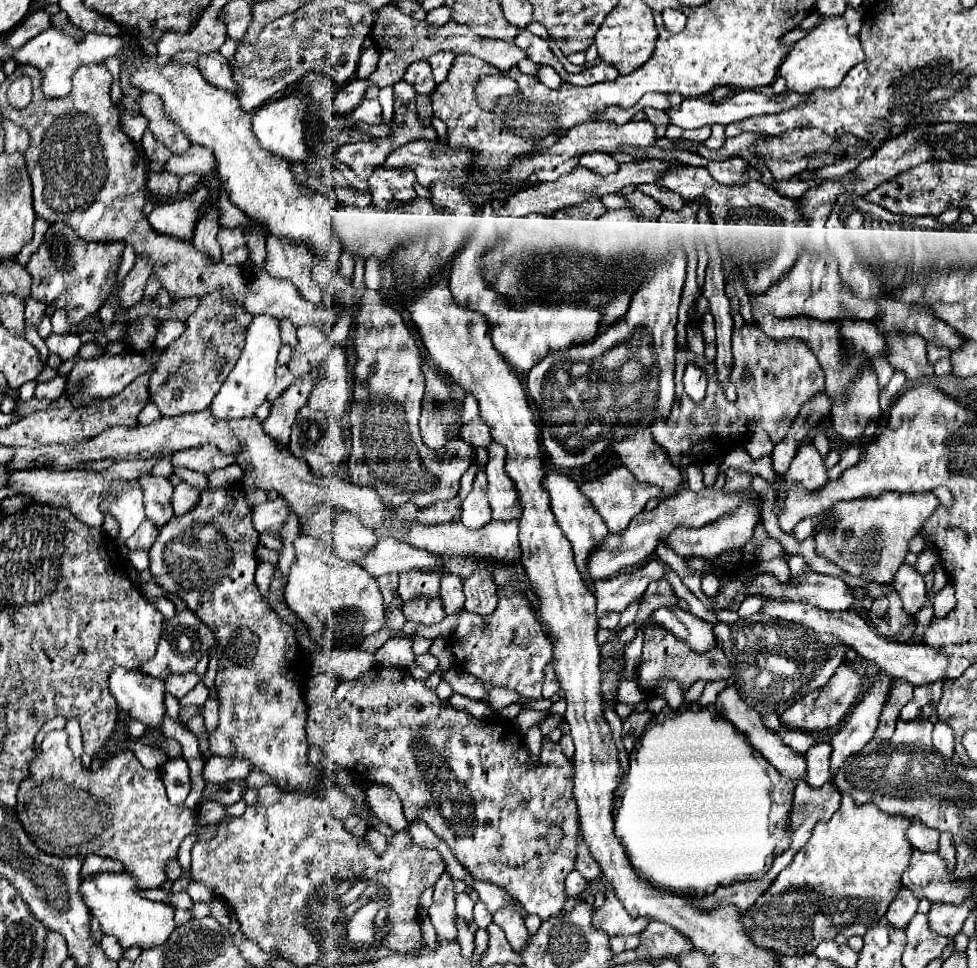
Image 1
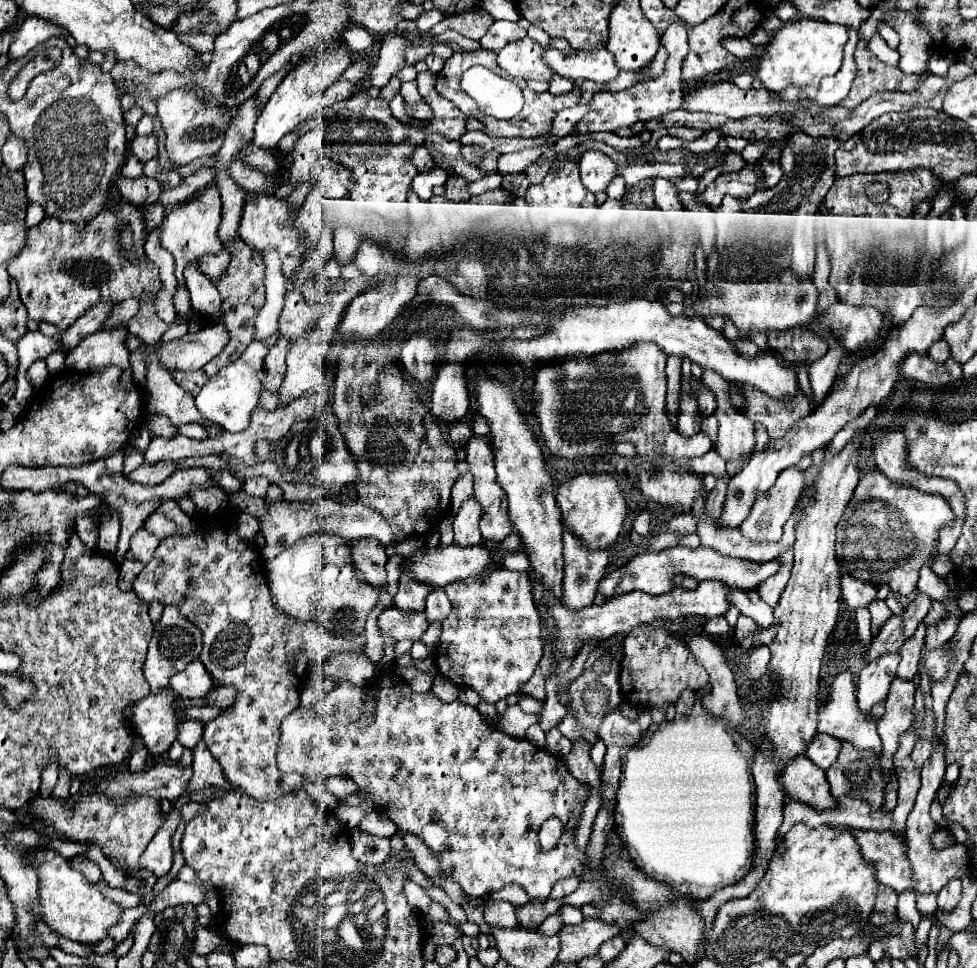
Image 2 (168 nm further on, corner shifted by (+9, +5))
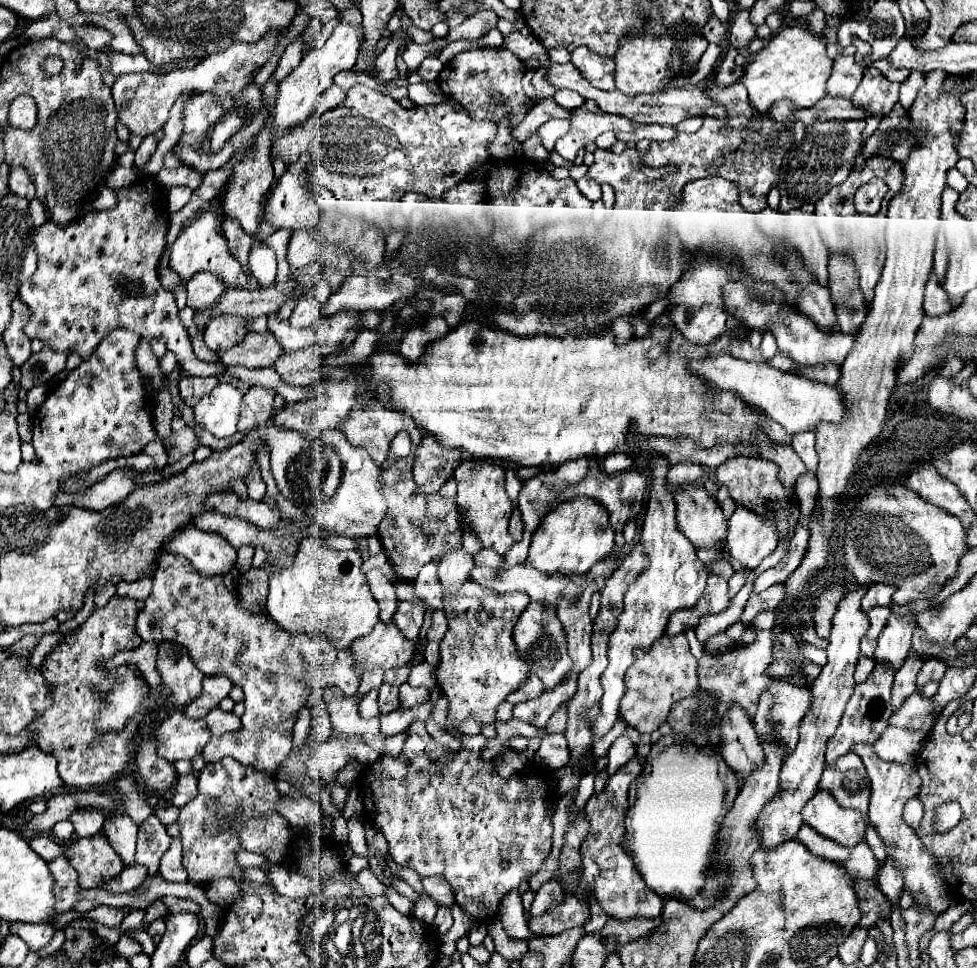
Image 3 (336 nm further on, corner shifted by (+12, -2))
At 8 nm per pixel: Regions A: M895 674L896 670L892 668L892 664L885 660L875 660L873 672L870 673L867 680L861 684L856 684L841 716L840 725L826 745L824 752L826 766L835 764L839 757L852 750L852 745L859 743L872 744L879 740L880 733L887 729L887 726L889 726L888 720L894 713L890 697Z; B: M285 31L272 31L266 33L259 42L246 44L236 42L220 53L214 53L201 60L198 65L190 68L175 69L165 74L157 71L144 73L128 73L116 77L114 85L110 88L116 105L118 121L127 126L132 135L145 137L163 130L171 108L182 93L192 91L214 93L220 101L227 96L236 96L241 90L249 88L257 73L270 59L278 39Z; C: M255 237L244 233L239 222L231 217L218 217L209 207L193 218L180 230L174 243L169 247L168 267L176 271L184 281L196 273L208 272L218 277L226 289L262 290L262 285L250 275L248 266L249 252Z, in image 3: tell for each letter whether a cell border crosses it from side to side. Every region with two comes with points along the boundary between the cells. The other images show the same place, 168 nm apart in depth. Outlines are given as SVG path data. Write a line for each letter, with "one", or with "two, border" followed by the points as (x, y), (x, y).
A: one
B: one
C: two, border (221, 218), (219, 225), (221, 234), (226, 241), (228, 252), (249, 272)

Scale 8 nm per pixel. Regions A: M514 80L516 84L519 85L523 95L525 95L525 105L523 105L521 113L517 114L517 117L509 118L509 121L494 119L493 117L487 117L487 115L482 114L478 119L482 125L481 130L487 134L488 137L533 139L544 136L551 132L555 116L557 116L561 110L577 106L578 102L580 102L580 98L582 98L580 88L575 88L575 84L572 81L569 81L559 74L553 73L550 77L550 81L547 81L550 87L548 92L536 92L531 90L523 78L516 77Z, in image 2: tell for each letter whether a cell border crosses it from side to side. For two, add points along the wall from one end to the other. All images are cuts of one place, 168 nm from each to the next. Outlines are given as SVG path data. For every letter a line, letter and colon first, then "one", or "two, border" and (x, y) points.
A: two, border (574, 88), (560, 94), (548, 91)

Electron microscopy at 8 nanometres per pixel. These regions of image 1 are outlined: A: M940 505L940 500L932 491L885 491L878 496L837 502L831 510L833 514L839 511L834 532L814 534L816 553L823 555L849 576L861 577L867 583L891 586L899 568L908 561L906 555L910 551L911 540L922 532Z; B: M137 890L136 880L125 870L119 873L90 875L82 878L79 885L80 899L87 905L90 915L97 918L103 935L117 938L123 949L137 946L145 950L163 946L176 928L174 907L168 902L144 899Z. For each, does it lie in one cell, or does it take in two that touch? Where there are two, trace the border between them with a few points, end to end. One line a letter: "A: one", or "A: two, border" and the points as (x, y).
A: one
B: one

